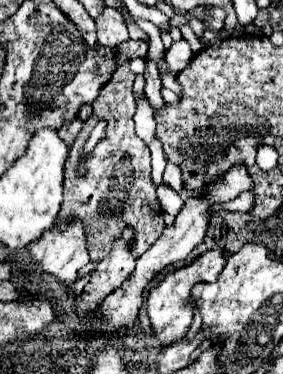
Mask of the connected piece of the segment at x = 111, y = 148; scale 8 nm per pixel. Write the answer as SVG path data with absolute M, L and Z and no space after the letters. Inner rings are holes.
M127 62L115 70L111 80L105 84L105 88L101 88L101 94L93 102L93 114L81 128L65 162L63 202L61 202L61 212L57 214L55 226L63 222L81 220L87 230L85 238L89 244L89 258L95 264L109 254L109 248L113 248L113 242L121 238L123 228L135 230L133 244L131 244L133 258L139 258L145 250L149 250L149 246L163 234L163 228L165 228L163 212L149 178L149 172L151 172L149 148L133 130L133 114L135 114L133 80L135 80L135 74L129 70ZM99 120L109 122L107 138L101 144L97 144L93 154L87 158L87 168L89 168L87 178L79 178L75 170L79 164L83 144Z

